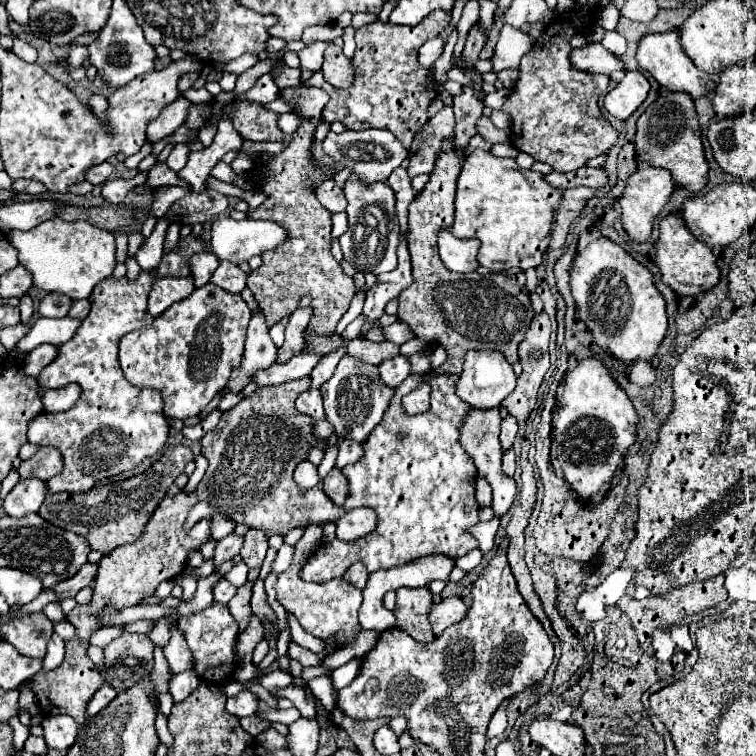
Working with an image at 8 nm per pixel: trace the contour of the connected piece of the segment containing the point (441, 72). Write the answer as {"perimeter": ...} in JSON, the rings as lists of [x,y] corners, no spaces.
{"perimeter":[[[455,28],[455,30],[453,30],[449,37],[446,39],[446,44],[443,49],[443,53],[441,54],[441,57],[437,59],[437,61],[435,61],[435,78],[442,84],[447,82],[447,72],[453,67],[452,53],[457,41],[458,31]]]}

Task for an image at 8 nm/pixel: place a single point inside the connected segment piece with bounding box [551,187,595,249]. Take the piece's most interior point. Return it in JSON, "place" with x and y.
{"place":[574,200]}

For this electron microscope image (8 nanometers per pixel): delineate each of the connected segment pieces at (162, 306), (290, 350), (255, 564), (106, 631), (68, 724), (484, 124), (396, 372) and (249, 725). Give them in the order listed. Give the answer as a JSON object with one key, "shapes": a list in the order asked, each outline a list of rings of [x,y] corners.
{"shapes":[[[[159,277],[149,293],[149,313],[159,317],[173,303],[189,297],[195,291],[193,277]]],[[[299,307],[287,321],[285,341],[277,353],[277,362],[285,363],[301,353],[304,347],[303,331],[311,319],[311,307]]],[[[249,529],[241,549],[241,559],[249,567],[249,583],[255,583],[261,571],[261,563],[267,553],[267,535],[261,529]]],[[[119,625],[119,627],[103,627],[103,629],[99,629],[99,631],[95,631],[93,635],[91,635],[91,645],[97,645],[97,647],[107,647],[113,639],[117,639],[119,635],[123,635],[123,625]]],[[[47,715],[43,719],[43,739],[49,749],[69,749],[77,737],[77,723],[67,715]]],[[[481,117],[477,123],[477,133],[489,143],[505,143],[509,139],[507,129],[497,129],[489,117]]],[[[403,355],[389,359],[389,361],[379,365],[379,373],[381,373],[381,379],[387,387],[397,387],[399,383],[403,383],[411,375],[409,359],[403,357]]],[[[255,713],[255,715],[251,715],[251,717],[241,719],[241,725],[243,725],[243,727],[245,727],[245,731],[247,731],[249,735],[253,735],[253,737],[257,737],[261,731],[267,731],[267,729],[271,727],[271,723],[269,723],[269,721],[265,721],[265,719],[261,719],[257,713]]]]}

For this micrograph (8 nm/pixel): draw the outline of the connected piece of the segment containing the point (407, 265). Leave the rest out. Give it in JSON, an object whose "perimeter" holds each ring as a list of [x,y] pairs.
{"perimeter":[[[407,231],[401,233],[401,241],[397,247],[397,259],[399,265],[377,277],[377,283],[367,291],[367,299],[365,299],[365,307],[363,307],[363,317],[365,317],[365,325],[361,329],[361,337],[373,327],[373,323],[385,313],[385,305],[397,297],[403,289],[407,289],[413,281],[411,277],[411,259],[409,259],[409,251],[407,251]]]}

